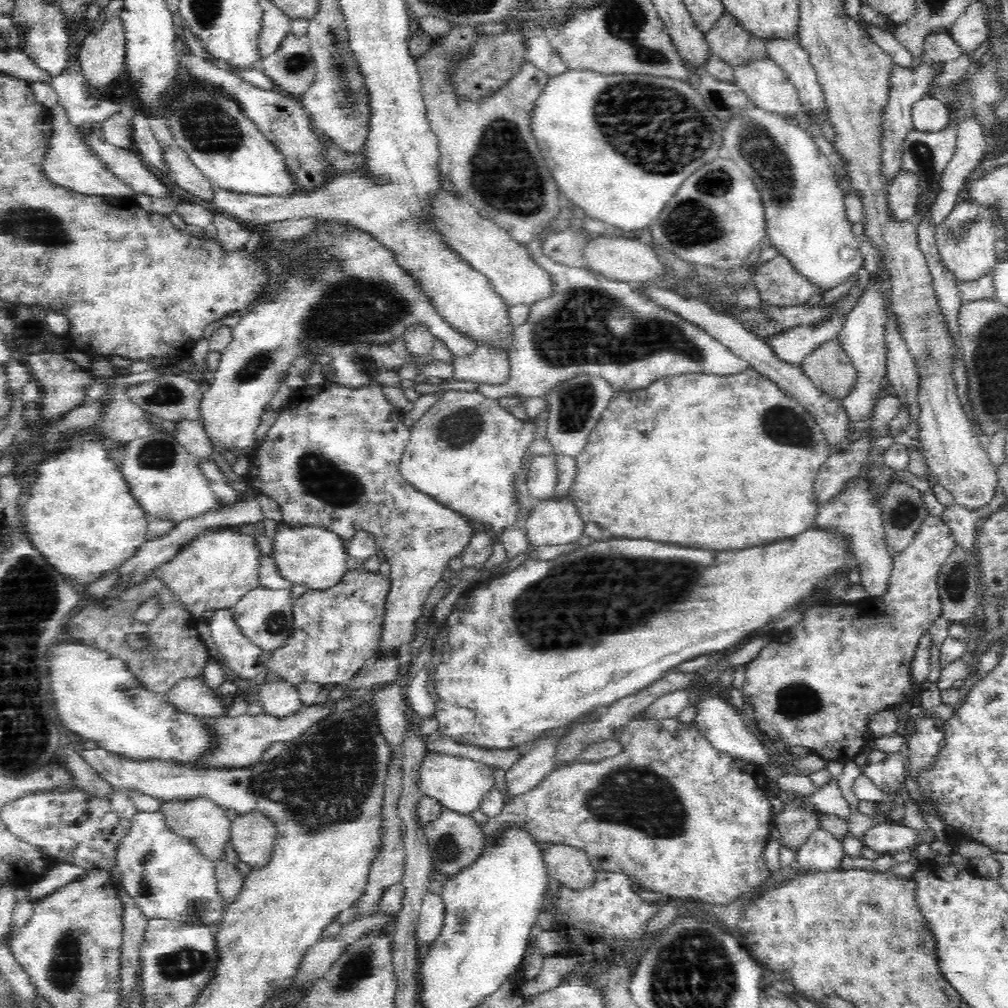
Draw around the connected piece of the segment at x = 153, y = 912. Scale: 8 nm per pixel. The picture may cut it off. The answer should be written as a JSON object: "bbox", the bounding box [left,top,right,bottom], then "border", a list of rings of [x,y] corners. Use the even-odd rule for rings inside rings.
{"bbox":[116,811,224,926],"border":[[[140,811],[134,818],[132,830],[116,854],[119,882],[123,891],[136,903],[146,919],[165,918],[196,926],[220,923],[224,916],[224,895],[216,879],[216,865],[191,838],[176,834],[169,829],[160,811]]]}

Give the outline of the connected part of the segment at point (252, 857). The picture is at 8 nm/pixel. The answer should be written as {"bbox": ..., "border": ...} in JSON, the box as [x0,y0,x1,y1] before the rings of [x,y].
{"bbox":[230,809,278,869],"border":[[[250,809],[245,813],[239,813],[230,825],[230,843],[237,852],[237,858],[247,863],[251,868],[257,869],[264,866],[271,857],[274,842],[276,842],[278,830],[274,819],[260,809]]]}

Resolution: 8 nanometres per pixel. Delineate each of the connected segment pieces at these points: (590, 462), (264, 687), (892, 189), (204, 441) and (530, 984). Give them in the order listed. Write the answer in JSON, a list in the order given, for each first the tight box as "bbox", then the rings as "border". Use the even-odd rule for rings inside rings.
[{"bbox":[565,368,832,550],"border":[[[748,368],[727,377],[704,373],[677,374],[657,378],[641,389],[615,392],[612,395],[608,406],[600,415],[600,420],[588,435],[584,448],[575,456],[574,483],[565,498],[572,503],[584,524],[597,523],[598,527],[607,529],[619,539],[624,536],[644,536],[646,540],[672,542],[688,548],[704,546],[704,550],[740,550],[748,546],[783,541],[810,529],[818,516],[812,483],[830,453],[832,451],[824,431],[808,410],[755,370]]]},{"bbox":[252,682,303,717],"border":[[[258,682],[252,686],[264,713],[283,717],[296,712],[303,704],[295,684],[289,682]]]},{"bbox":[888,166,920,219],"border":[[[900,166],[889,184],[888,206],[897,219],[909,219],[918,211],[920,177]]]},{"bbox":[172,419,211,459],"border":[[[182,419],[176,421],[176,429],[172,433],[176,440],[194,456],[200,459],[211,457],[211,442],[205,433],[204,425],[200,420]]]},{"bbox":[520,956,583,1001],"border":[[[548,956],[542,961],[542,969],[534,980],[527,980],[520,987],[520,995],[524,1001],[532,1000],[542,992],[549,992],[558,987],[562,980],[580,966],[583,956]]]}]

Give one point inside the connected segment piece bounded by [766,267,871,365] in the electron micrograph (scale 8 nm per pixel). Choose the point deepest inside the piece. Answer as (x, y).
(792, 345)

